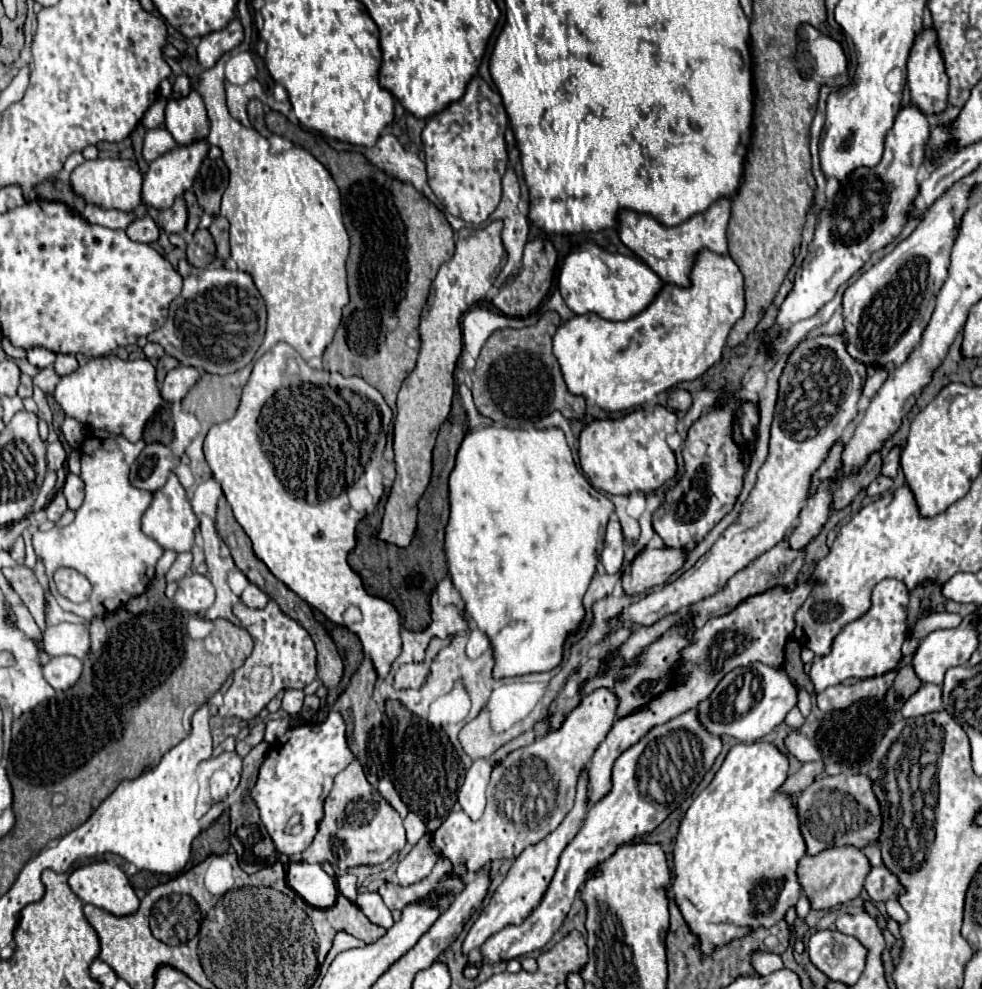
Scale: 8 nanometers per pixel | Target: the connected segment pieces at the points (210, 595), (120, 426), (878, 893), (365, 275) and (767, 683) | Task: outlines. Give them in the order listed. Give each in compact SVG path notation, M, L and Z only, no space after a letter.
M190 573L178 581L174 601L180 609L188 613L204 615L206 609L214 603L214 587L208 577L200 573Z
M116 355L90 359L74 373L62 375L54 389L54 399L66 417L74 417L92 429L122 435L132 443L140 441L146 421L162 405L154 365L148 359L122 361Z
M884 865L874 867L868 877L866 877L866 891L874 901L886 901L886 899L896 899L896 889L900 889L900 883Z
M268 111L266 113L266 127L280 135L290 139L294 145L304 143L306 149L330 171L336 185L342 193L342 211L344 211L344 225L350 235L350 255L346 261L348 271L348 289L350 289L350 303L344 307L344 317L390 317L392 309L396 309L396 303L400 297L410 295L410 287L422 287L422 307L426 303L428 289L440 269L442 263L446 263L454 253L454 231L448 225L446 217L436 209L434 203L430 203L426 197L422 197L410 183L400 183L398 179L390 177L388 173L380 171L372 163L368 163L360 153L338 153L326 143L308 141L308 133L302 133L302 127L290 123L282 113Z
M750 663L746 667L736 667L722 677L708 699L700 701L698 721L716 737L728 735L744 743L754 743L766 737L776 725L780 725L786 713L796 705L798 691L790 683L784 669L772 669L764 663Z

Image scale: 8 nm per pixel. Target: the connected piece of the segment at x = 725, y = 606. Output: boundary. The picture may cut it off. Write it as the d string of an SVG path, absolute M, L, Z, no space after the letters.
M782 541L780 545L772 547L768 553L760 555L754 563L750 563L746 569L742 569L740 573L736 573L728 585L724 589L720 589L718 593L714 593L712 597L692 605L690 609L700 609L700 617L696 617L696 627L700 629L708 619L712 617L722 617L728 615L736 609L736 605L740 605L742 601L746 601L752 595L760 595L770 591L772 587L784 587L790 589L796 583L796 573L800 571L800 567L804 565L804 551L792 551L788 549L788 541Z

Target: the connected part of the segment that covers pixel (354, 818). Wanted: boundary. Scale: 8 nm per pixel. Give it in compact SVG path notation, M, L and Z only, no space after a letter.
M354 759L346 769L334 777L334 789L328 795L324 821L320 823L316 841L292 857L306 863L324 863L336 865L338 869L358 867L358 865L378 865L388 861L394 853L402 851L406 845L404 825L400 815L376 793L376 789L366 781L362 765Z

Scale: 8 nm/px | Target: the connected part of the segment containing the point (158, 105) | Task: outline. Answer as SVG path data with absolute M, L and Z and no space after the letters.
M160 97L146 113L144 113L144 119L142 119L142 125L146 129L154 129L158 125L164 123L164 109L166 109L166 99Z

